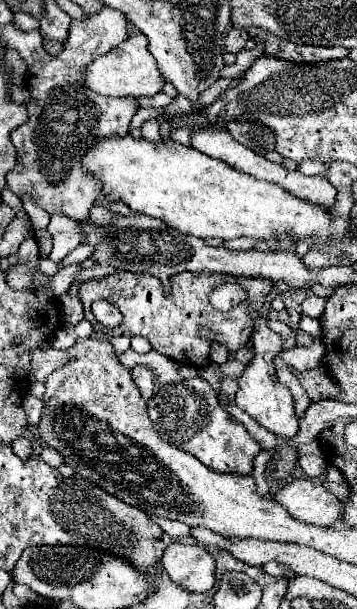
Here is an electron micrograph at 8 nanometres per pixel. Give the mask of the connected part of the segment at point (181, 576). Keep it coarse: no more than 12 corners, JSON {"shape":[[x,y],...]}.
{"shape":[[173,542],[167,574],[191,592],[215,584],[213,556],[203,546]]}

